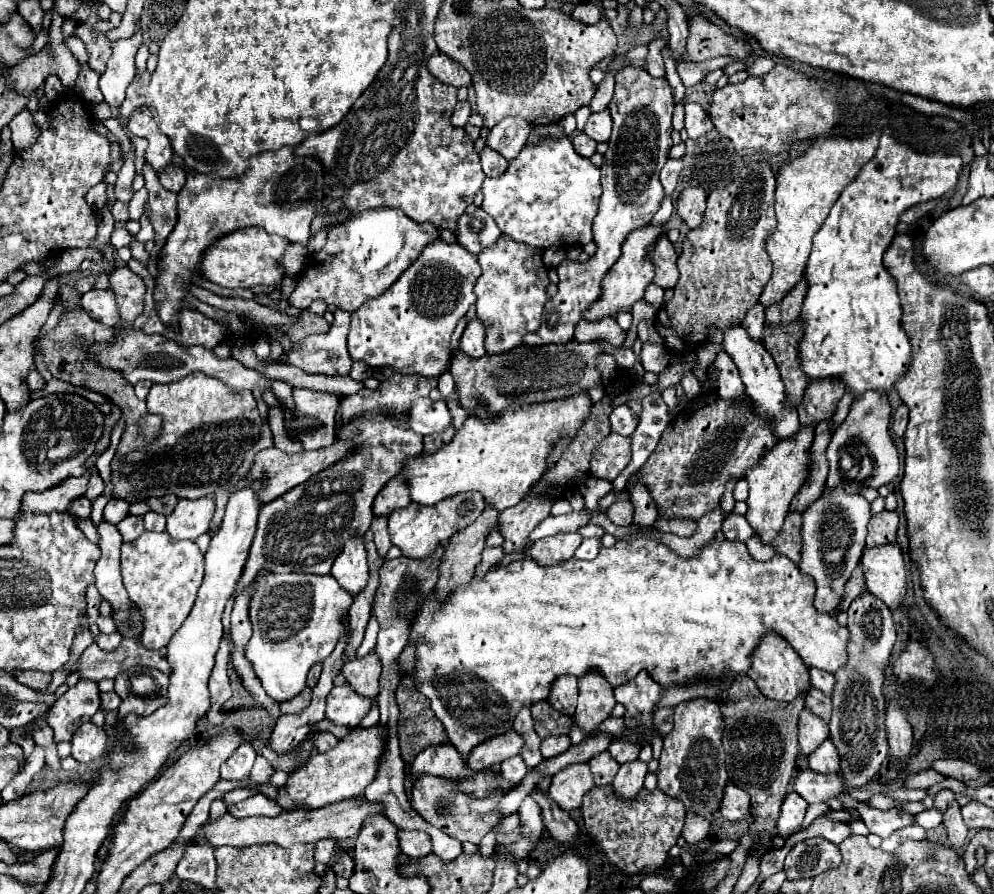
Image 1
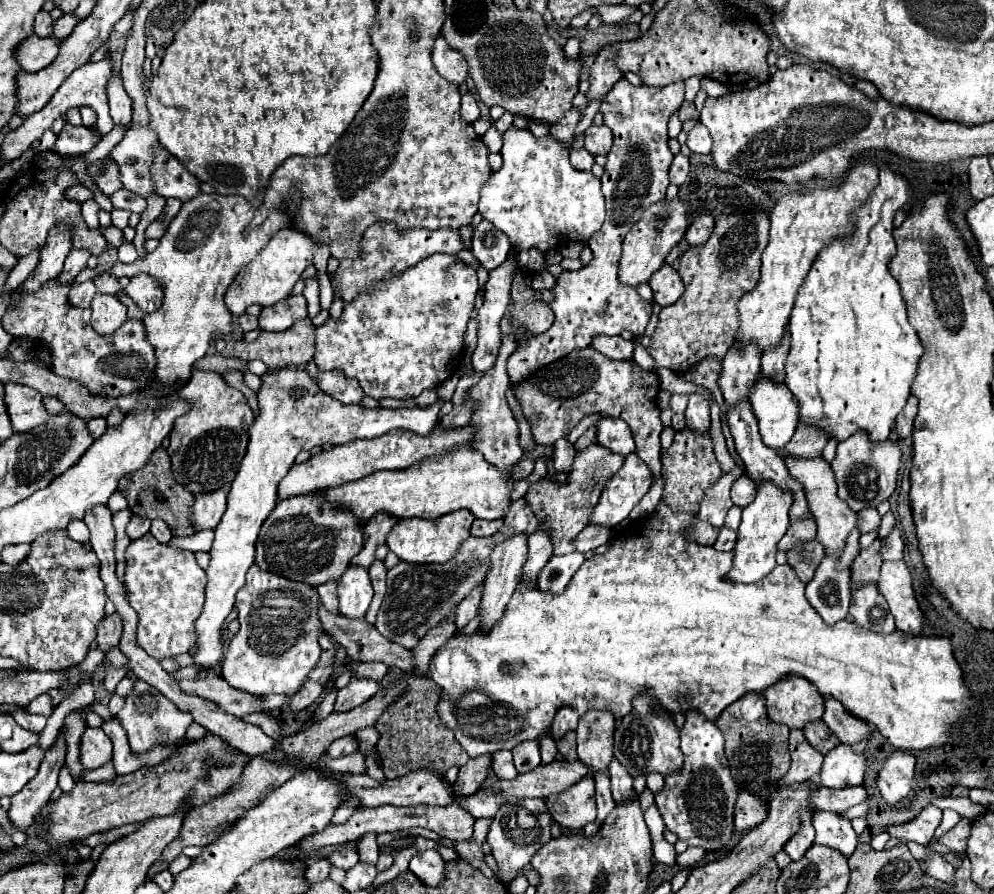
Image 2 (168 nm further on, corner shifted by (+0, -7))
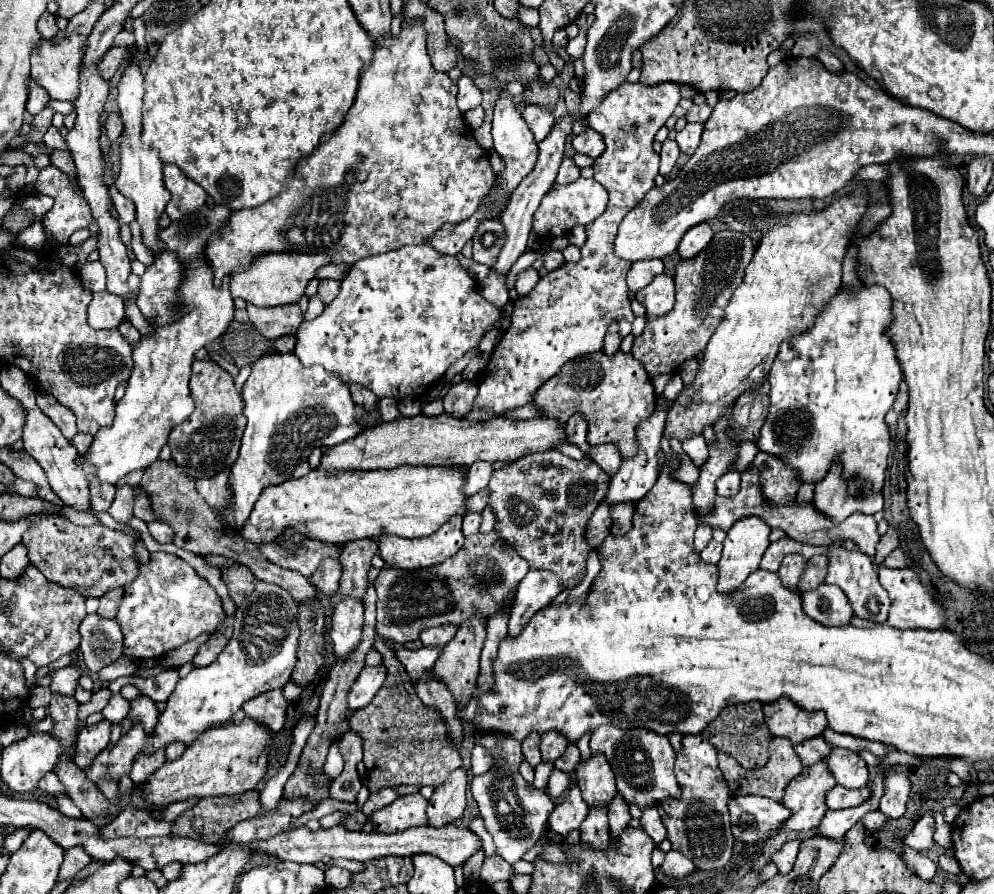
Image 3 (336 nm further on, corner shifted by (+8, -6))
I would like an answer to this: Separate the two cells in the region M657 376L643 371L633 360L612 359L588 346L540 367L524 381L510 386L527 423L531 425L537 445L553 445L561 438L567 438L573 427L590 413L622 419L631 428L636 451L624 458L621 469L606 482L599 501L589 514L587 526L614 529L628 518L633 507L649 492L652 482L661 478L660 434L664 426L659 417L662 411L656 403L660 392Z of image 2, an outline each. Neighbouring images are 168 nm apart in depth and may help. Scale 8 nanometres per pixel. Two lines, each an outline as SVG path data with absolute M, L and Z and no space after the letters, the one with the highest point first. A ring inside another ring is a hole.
M588 346L586 349L574 350L562 359L557 359L557 361L545 365L545 367L540 367L537 372L531 373L528 377L525 377L524 381L511 385L510 388L515 399L519 401L527 423L531 425L531 433L537 445L553 445L561 438L567 438L573 427L590 413L622 419L626 422L626 425L629 425L633 433L636 443L634 453L642 461L645 461L645 464L651 470L652 482L657 482L661 478L662 445L660 434L664 428L659 417L662 411L656 403L660 392L657 376L656 373L643 371L633 360L612 359L599 353L594 347Z
M634 452L629 454L624 458L621 469L606 482L599 501L594 505L592 513L589 514L587 526L597 525L609 530L614 529L616 525L619 525L624 519L628 518L630 511L649 492L651 485L651 470L647 467L645 461L642 461Z

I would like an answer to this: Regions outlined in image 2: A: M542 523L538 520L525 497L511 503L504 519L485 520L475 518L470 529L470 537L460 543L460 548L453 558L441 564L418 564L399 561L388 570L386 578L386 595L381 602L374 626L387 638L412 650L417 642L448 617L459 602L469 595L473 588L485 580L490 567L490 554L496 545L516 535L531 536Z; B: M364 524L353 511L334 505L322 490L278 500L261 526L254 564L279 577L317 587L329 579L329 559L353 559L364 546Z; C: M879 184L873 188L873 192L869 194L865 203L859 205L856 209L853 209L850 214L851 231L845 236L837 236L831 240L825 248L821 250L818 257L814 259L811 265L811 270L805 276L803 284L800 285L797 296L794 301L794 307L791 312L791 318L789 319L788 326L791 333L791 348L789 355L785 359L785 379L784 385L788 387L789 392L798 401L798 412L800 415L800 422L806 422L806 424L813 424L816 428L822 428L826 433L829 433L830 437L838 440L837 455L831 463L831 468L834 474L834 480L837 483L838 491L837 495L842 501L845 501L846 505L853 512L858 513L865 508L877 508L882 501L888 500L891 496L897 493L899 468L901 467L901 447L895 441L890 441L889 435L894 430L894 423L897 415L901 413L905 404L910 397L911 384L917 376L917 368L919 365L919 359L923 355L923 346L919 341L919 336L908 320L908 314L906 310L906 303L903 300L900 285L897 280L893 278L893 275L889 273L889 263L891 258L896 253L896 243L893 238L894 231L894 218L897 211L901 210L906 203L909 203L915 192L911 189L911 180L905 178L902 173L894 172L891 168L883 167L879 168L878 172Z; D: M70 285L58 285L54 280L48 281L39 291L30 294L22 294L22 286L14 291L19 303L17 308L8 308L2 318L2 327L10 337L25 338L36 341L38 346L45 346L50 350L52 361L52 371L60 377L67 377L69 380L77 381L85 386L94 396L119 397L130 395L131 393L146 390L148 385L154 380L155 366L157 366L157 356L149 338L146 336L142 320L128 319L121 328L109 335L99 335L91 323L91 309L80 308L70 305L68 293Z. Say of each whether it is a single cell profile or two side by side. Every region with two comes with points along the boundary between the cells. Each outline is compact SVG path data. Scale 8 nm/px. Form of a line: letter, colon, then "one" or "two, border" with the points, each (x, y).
A: two, border (503, 519), (500, 528), (492, 536), (470, 536)
B: one
C: two, border (888, 439), (872, 440), (865, 431), (856, 431), (839, 442)
D: one

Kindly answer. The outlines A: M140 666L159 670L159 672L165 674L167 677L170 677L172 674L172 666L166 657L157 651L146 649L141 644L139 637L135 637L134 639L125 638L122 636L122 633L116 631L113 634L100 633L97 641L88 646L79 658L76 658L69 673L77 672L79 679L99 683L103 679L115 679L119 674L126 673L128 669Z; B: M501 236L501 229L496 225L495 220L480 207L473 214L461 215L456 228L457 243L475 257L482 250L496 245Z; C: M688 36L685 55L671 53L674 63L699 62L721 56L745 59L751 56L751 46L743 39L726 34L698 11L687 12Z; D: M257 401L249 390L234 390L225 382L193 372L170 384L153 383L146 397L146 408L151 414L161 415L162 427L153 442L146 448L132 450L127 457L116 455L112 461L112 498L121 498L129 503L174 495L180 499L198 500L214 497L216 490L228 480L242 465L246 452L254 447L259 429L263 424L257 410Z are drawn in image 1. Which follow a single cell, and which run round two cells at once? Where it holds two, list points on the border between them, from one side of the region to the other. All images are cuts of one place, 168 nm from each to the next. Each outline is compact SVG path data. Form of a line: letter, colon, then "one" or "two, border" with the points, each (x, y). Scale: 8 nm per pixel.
A: two, border (123, 637), (120, 644), (111, 652), (101, 649), (96, 642)
B: one
C: one
D: one

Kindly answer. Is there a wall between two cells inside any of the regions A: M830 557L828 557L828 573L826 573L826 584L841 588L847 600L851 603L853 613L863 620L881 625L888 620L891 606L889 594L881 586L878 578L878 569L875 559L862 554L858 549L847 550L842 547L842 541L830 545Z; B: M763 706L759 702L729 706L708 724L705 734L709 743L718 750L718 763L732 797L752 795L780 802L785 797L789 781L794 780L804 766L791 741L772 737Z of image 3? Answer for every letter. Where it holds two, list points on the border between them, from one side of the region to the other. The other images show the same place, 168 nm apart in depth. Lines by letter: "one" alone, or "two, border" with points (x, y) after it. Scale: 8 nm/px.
A: one
B: two, border (772, 737), (767, 746), (768, 757), (760, 767), (747, 768), (726, 752), (718, 751)

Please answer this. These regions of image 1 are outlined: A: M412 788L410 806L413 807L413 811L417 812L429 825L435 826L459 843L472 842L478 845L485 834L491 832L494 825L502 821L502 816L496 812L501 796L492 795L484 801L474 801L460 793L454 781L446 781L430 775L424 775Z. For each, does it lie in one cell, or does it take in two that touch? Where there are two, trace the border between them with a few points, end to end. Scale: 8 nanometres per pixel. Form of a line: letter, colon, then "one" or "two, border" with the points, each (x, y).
A: one

